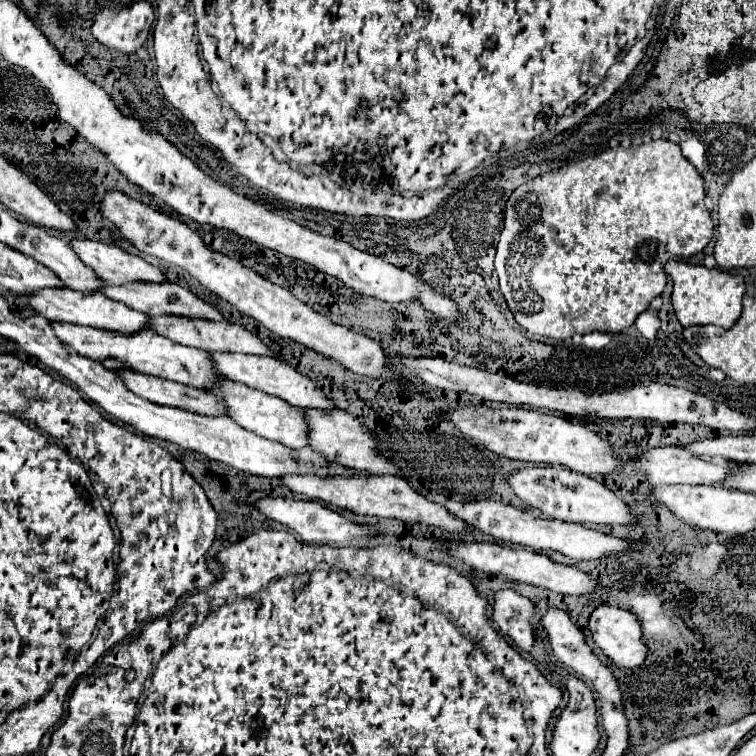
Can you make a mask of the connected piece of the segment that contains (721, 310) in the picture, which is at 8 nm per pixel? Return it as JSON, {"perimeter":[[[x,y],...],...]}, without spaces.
{"perimeter":[[[673,259],[665,263],[665,273],[673,279],[673,309],[683,327],[717,325],[731,329],[741,317],[741,301],[745,295],[745,283],[741,275],[729,275],[719,269],[707,269],[703,265],[689,265]]]}

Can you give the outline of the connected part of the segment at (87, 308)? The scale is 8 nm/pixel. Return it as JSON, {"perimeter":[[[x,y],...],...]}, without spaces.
{"perimeter":[[[45,289],[45,293],[37,293],[37,297],[27,297],[29,307],[47,317],[49,321],[63,321],[63,323],[73,323],[73,325],[85,325],[93,329],[103,329],[103,331],[117,331],[123,335],[133,335],[143,329],[149,329],[149,315],[139,313],[129,309],[127,305],[121,305],[119,301],[113,301],[105,297],[103,293],[95,293],[93,297],[85,297],[83,293],[77,293],[73,289]]]}

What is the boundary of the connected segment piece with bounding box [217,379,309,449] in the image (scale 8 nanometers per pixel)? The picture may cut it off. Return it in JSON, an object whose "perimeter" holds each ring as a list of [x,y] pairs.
{"perimeter":[[[221,381],[221,393],[217,393],[221,401],[229,405],[229,413],[233,413],[233,421],[239,423],[243,429],[253,431],[265,439],[289,445],[293,449],[301,449],[309,445],[309,425],[307,425],[307,413],[305,409],[293,407],[277,397],[269,397],[257,389],[251,389],[247,385],[235,383],[235,381]]]}

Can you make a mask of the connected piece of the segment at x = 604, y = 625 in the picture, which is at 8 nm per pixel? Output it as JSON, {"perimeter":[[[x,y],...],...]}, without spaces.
{"perimeter":[[[601,605],[589,617],[589,631],[597,647],[617,667],[639,667],[647,657],[643,629],[637,617],[625,609]]]}

